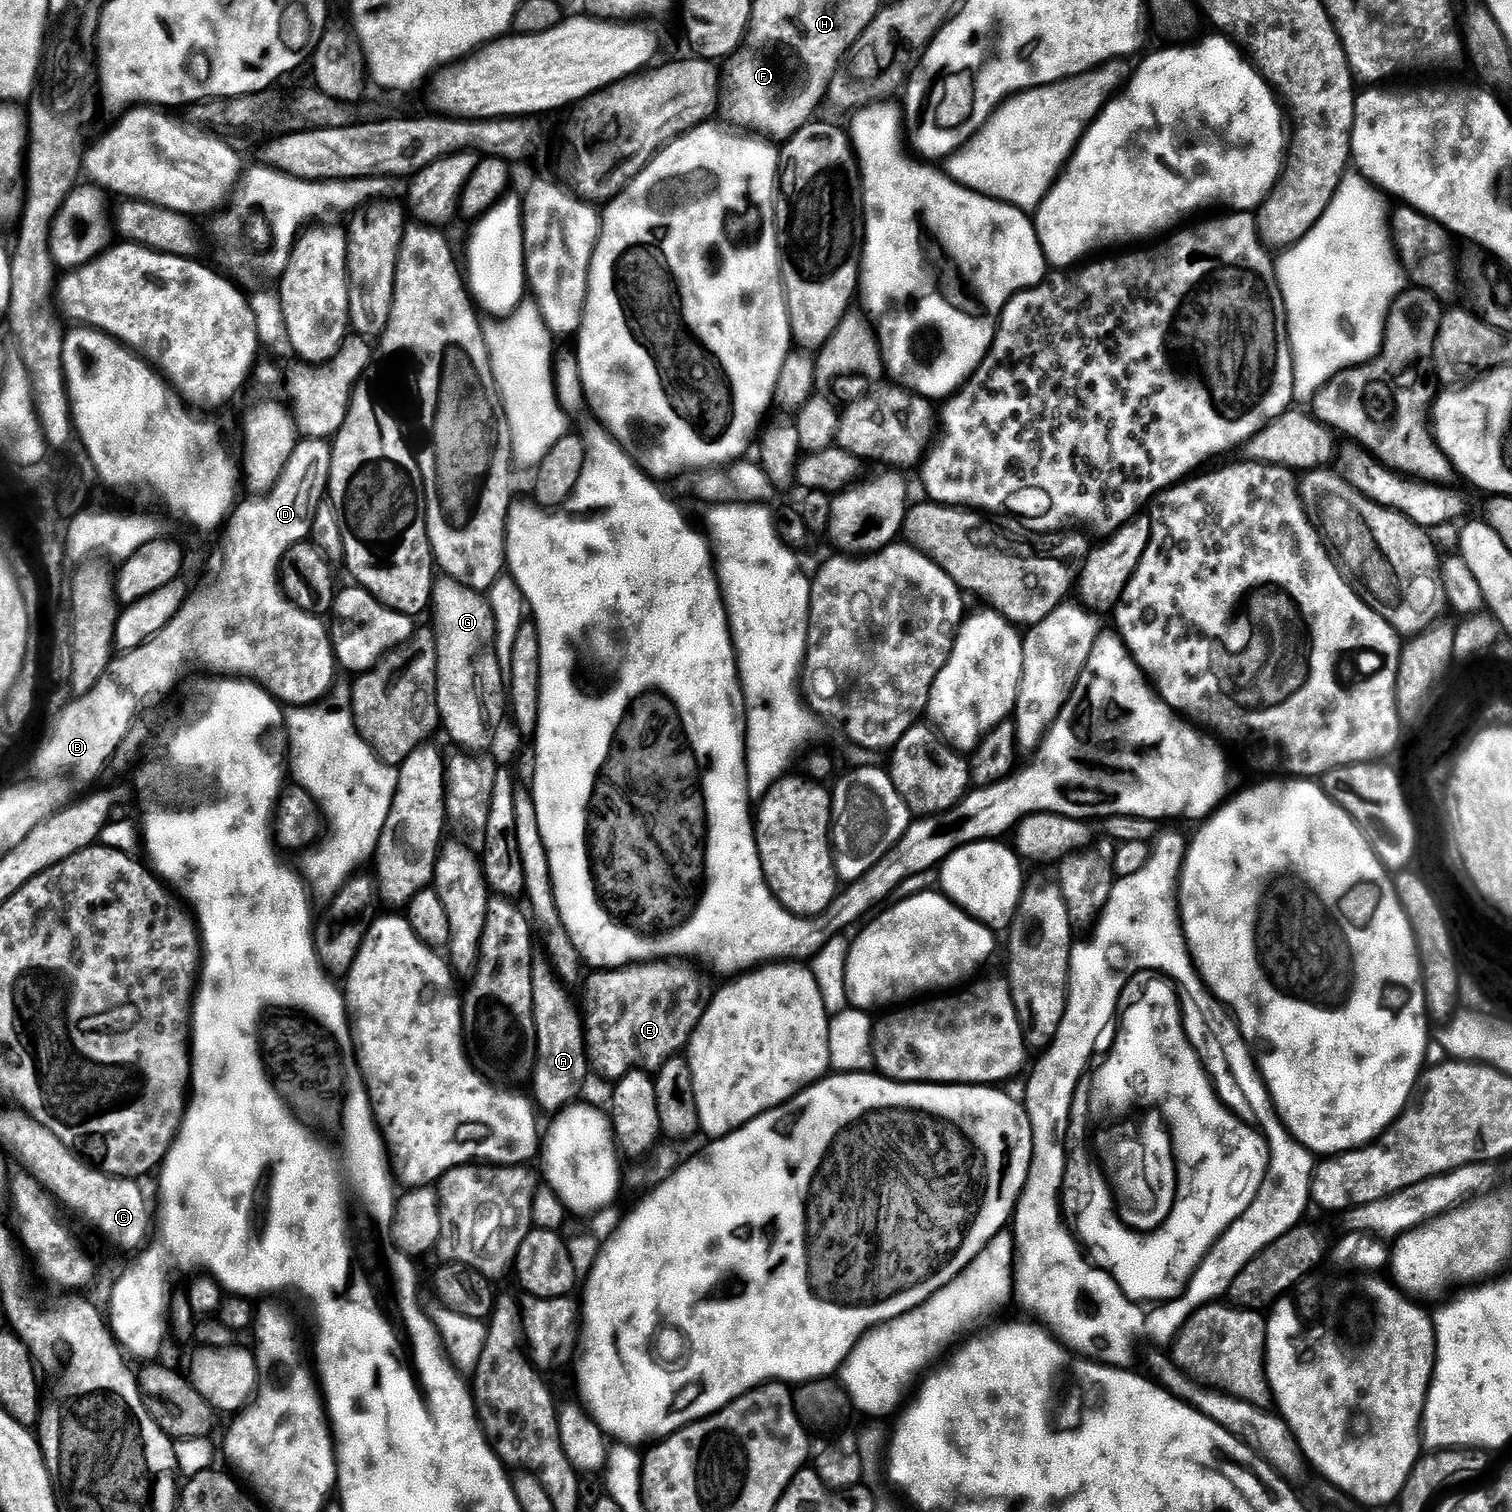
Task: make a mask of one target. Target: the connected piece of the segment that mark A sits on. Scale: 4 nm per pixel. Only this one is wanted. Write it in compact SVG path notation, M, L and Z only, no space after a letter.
M540 966L532 969L534 990L534 1026L536 1027L536 1066L532 1069L530 1087L534 1103L541 1113L571 1109L581 1099L584 1079L590 1072L590 1055L586 1043L586 1028L564 994L563 985L555 973Z

